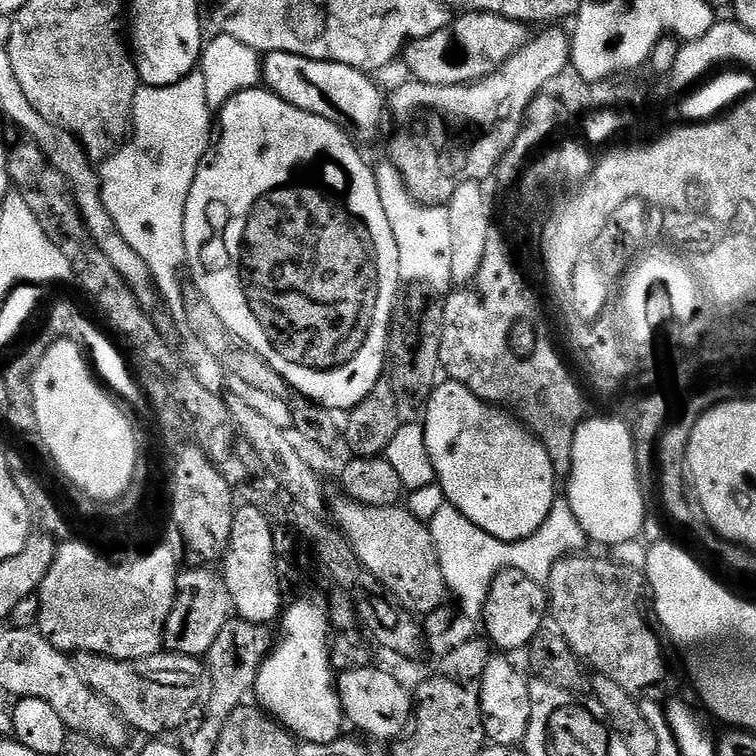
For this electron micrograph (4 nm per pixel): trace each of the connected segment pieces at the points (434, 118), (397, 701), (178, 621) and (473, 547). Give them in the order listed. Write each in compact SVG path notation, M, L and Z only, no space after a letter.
M548 26L531 37L526 46L522 50L518 50L518 54L514 54L509 58L503 66L494 74L490 74L481 80L475 80L473 84L459 84L458 86L430 86L426 82L418 82L417 80L408 78L405 79L405 84L397 86L393 92L387 97L386 103L390 109L390 120L396 123L396 133L392 136L392 141L388 144L387 159L398 169L404 179L404 185L410 190L410 194L419 204L438 204L441 206L447 205L451 196L454 194L458 186L470 181L484 182L487 176L491 177L499 166L500 160L506 154L506 150L510 150L510 146L514 142L514 138L518 138L520 127L524 124L524 115L530 106L530 102L534 102L534 98L541 95L545 91L547 84L552 84L564 71L569 71L572 63L572 38L566 31L563 32L563 27Z
M376 667L355 668L339 673L336 677L336 692L342 702L344 719L351 727L353 724L358 731L376 740L395 742L413 727L414 696L411 691L404 689L398 677Z
M192 566L189 569L189 572L187 569L180 573L176 601L170 610L170 618L166 620L164 648L183 656L204 658L218 639L222 626L233 619L234 609L227 582L219 571L208 566Z
M557 498L553 508L542 522L542 526L534 535L525 540L506 541L486 534L470 518L459 514L448 516L444 512L434 514L430 521L434 550L438 554L438 562L442 566L442 578L446 582L451 599L458 603L479 605L488 597L492 579L503 568L522 570L534 582L547 585L552 580L554 566L564 556L579 553L586 537L582 526L578 526L578 518L574 518L574 510L570 510L567 499Z

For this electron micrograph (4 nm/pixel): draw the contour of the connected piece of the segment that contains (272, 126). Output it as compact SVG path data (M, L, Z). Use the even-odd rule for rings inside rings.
M263 86L248 88L234 94L218 112L218 135L208 152L201 159L197 176L190 188L185 210L185 258L192 266L192 280L196 283L199 299L214 306L214 314L226 322L226 330L236 335L245 348L254 350L274 369L293 391L307 401L312 401L333 412L353 410L385 375L388 354L388 327L396 297L402 291L398 270L398 242L394 242L394 230L390 230L390 218L382 210L382 198L378 198L376 173L373 165L364 161L351 136L326 118L298 110L290 106L278 94Z

